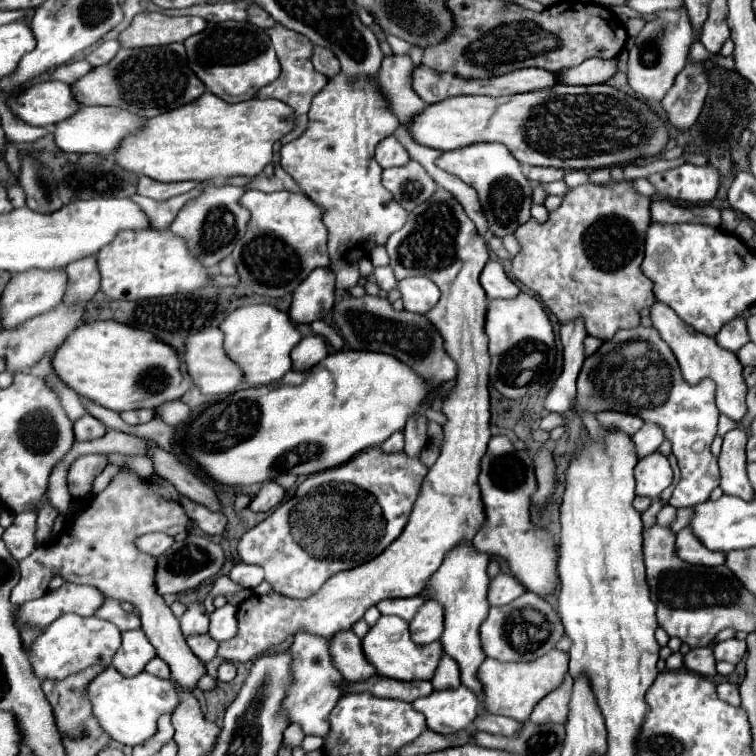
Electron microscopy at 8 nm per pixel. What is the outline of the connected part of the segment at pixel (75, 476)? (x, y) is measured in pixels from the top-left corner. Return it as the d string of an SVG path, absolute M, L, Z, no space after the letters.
M90 454L90 456L80 456L68 472L68 492L72 500L84 498L92 490L94 478L106 468L106 456L102 454Z

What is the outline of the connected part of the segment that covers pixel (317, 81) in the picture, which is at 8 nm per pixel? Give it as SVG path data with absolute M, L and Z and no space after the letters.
M278 24L278 26L274 26L274 28L266 30L266 32L270 34L270 40L272 40L272 44L274 44L274 48L276 48L276 56L278 56L278 60L280 60L280 64L282 64L282 74L280 74L278 80L274 80L270 86L264 86L264 88L256 94L256 98L276 98L276 100L286 102L288 106L292 106L292 108L296 110L296 128L294 128L294 132L290 132L288 136L284 136L284 138L280 140L282 144L288 144L288 142L296 140L298 134L302 134L302 132L308 128L310 102L312 102L312 98L326 86L326 80L328 80L328 78L312 66L312 60L310 60L310 58L312 58L312 42L310 42L306 36L302 36L302 34L294 32L294 30L284 28L282 24Z

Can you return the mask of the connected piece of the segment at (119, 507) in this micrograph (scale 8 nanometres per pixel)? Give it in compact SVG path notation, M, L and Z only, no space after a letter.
M124 468L124 472L120 472L106 490L94 496L94 500L76 520L66 522L54 544L36 548L28 558L20 560L22 578L18 586L14 586L10 602L12 606L20 606L40 598L46 594L48 582L56 574L60 574L66 582L94 586L104 596L128 600L140 612L142 630L154 646L156 654L168 662L174 682L184 688L196 688L198 680L206 674L206 666L188 648L178 620L156 590L156 558L140 552L134 546L134 540L146 532L164 532L168 536L176 536L178 532L186 530L186 524L188 516L178 502L166 502L158 498L132 470Z

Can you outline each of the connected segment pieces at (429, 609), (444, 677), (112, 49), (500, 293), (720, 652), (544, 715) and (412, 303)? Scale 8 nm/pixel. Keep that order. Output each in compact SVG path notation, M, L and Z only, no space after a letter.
M426 600L422 610L410 620L410 638L416 644L430 644L440 638L444 630L444 610L436 600Z
M442 654L440 658L440 664L430 680L434 684L436 690L448 690L448 688L458 688L462 682L460 682L460 668L458 664L448 656L448 654Z
M118 40L100 42L98 48L92 50L92 52L86 56L86 60L88 60L92 66L102 66L102 64L110 62L118 50L120 50L120 42L118 42Z
M488 262L480 274L480 284L486 290L486 296L492 298L514 298L520 294L520 288L506 276L500 262Z
M724 640L724 642L718 642L714 646L714 658L720 662L720 660L726 660L726 662L732 662L732 664L738 664L746 654L746 642L742 640Z
M566 674L562 684L552 690L548 696L544 696L530 714L530 720L534 724L546 724L546 722L560 722L564 724L568 718L568 702L572 694L572 676Z
M426 276L404 278L404 280L398 282L398 288L402 292L404 308L408 312L426 314L440 300L438 286L430 278L426 278Z

